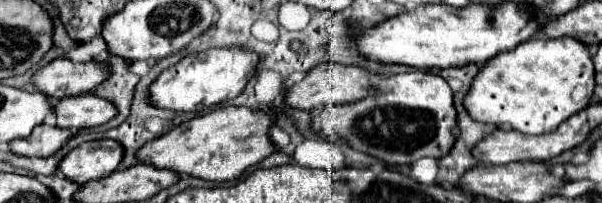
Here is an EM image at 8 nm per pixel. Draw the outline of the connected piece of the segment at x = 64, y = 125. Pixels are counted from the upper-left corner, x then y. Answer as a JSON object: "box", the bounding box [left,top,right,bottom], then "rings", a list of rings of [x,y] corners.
{"box":[54,95,116,129],"rings":[[[78,95],[60,99],[54,107],[54,125],[60,129],[90,129],[104,125],[116,115],[116,107],[110,101],[102,101],[96,95]]]}

